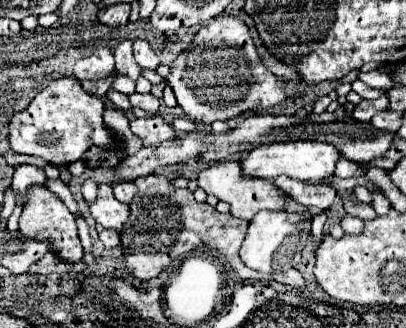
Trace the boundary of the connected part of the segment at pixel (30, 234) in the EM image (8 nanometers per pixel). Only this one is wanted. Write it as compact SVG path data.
M39 186L29 188L29 202L23 206L19 218L19 232L27 240L51 240L51 252L55 252L55 256L61 262L69 262L69 264L83 262L83 246L77 236L75 218L71 216L67 206L47 188L39 188Z

